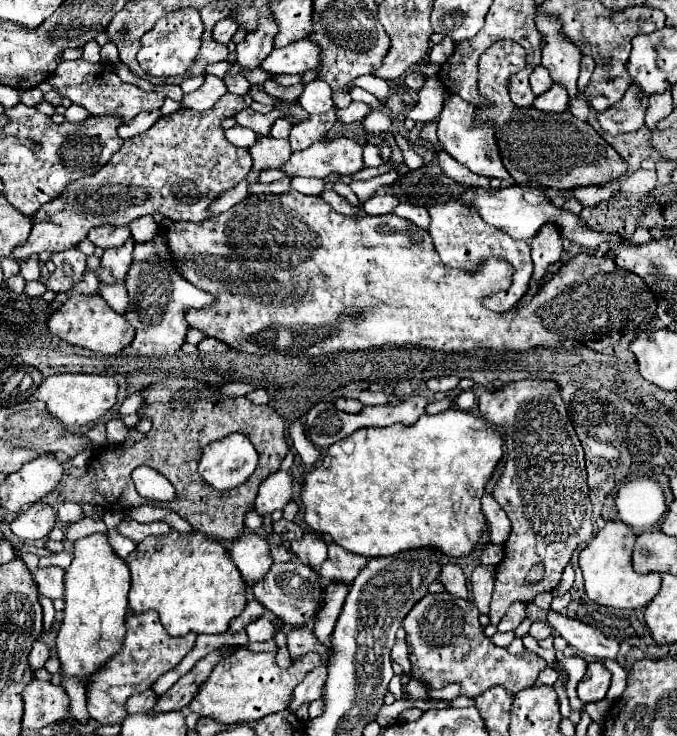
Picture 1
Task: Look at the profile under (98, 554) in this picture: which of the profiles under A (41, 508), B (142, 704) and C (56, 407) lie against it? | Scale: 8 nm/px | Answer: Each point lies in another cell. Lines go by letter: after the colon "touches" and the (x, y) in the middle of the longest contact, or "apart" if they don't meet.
A: apart
B: apart
C: apart

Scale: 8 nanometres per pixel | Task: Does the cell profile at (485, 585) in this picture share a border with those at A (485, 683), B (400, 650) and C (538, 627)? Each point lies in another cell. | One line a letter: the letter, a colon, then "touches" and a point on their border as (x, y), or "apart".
A: touches (475, 604)
B: apart
C: apart

